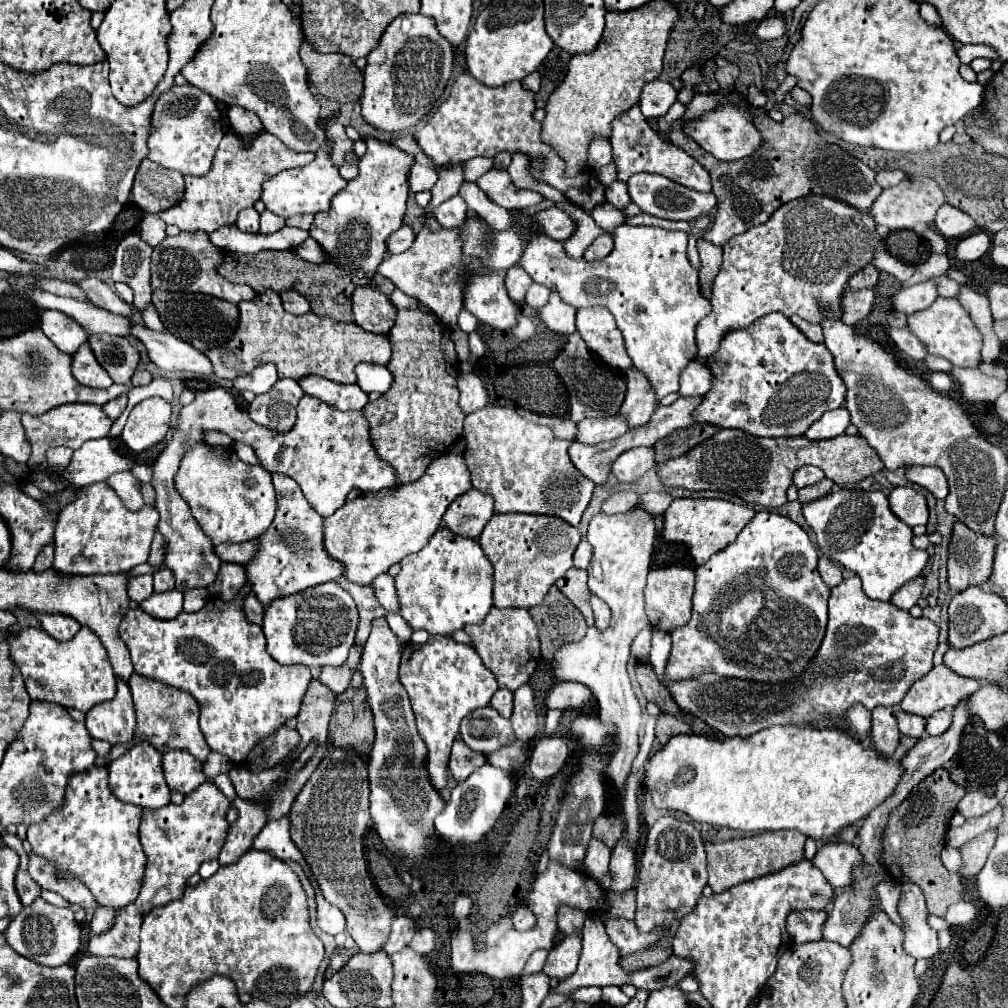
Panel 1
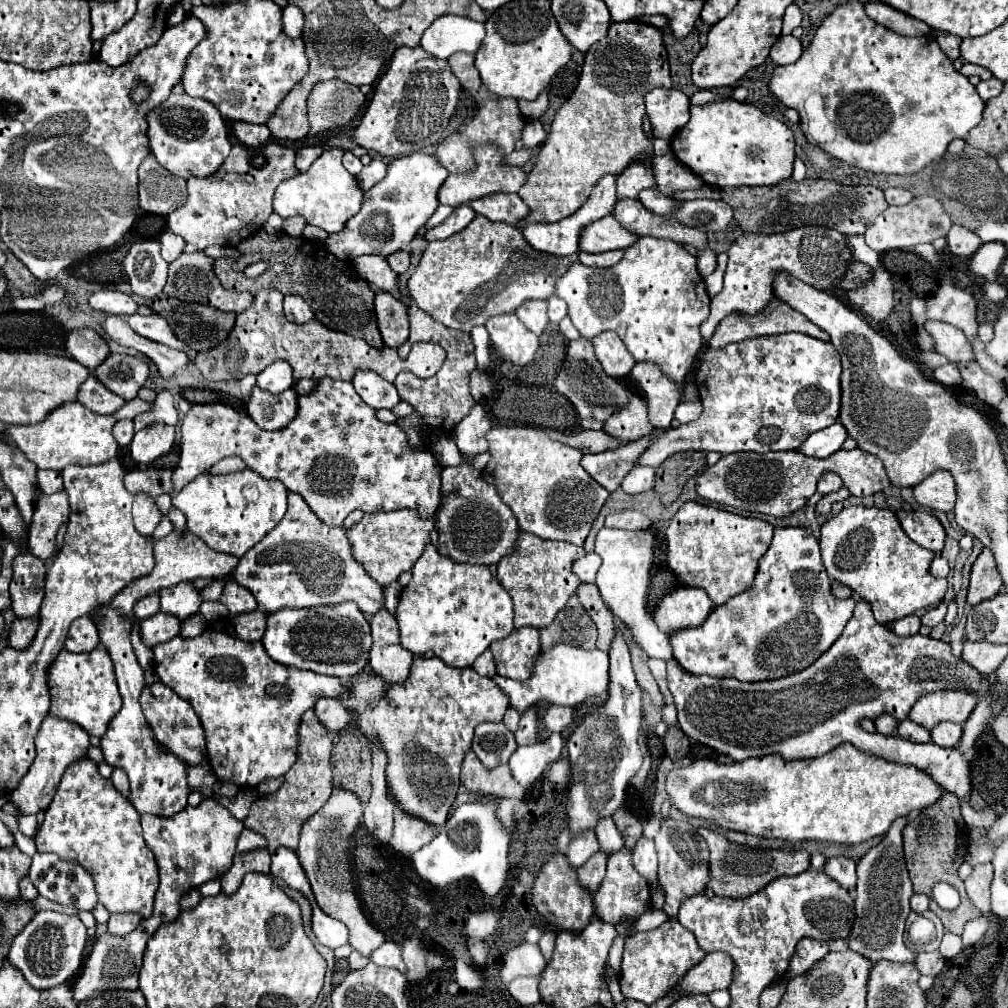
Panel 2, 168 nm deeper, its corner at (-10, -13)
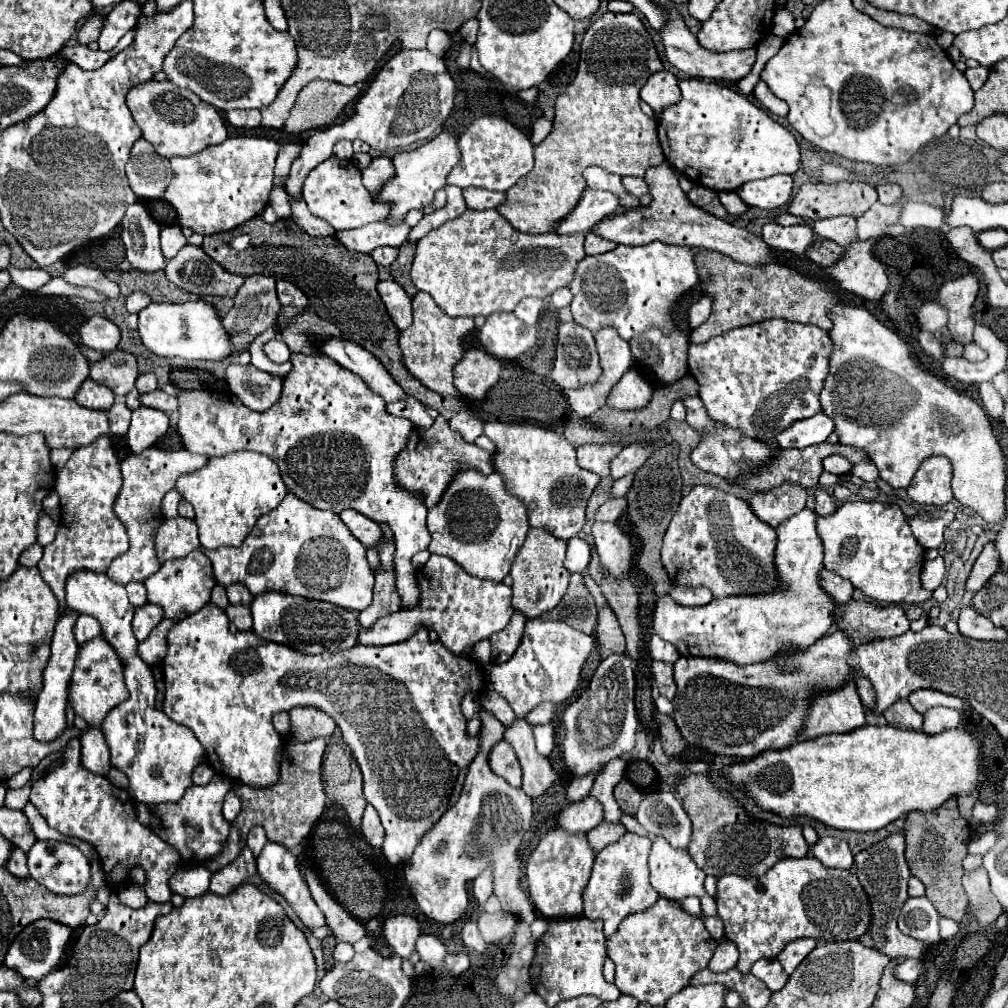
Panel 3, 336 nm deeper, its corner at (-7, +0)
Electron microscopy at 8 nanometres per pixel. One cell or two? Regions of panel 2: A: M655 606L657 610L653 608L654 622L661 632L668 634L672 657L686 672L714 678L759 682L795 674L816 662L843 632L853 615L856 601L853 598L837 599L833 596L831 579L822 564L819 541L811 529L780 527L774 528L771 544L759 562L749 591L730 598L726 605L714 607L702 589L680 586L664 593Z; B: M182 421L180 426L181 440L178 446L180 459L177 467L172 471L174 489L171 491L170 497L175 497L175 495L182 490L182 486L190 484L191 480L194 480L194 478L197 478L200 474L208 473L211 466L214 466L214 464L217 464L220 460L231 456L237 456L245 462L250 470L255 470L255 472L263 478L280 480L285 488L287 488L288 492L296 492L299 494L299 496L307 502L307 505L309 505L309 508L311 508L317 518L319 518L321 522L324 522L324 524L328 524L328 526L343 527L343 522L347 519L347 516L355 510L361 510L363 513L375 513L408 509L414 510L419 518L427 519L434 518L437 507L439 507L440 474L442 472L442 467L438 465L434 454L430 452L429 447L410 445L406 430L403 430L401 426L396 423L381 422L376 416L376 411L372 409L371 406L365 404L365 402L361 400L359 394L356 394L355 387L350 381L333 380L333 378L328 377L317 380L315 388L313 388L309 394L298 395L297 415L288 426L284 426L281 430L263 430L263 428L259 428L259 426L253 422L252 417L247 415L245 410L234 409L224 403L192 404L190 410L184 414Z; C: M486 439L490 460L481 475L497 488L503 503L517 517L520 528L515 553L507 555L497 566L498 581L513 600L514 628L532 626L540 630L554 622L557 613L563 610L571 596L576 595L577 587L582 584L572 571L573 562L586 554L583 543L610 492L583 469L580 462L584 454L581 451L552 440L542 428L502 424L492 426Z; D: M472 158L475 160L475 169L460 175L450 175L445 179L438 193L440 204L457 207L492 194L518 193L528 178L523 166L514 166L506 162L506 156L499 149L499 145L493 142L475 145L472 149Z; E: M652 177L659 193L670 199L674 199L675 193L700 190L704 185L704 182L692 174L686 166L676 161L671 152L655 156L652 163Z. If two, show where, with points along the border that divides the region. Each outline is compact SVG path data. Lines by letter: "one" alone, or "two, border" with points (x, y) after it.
A: two, border (714, 607), (698, 625), (677, 629), (668, 635)
B: one
C: two, border (520, 531), (529, 531), (543, 539), (564, 540), (582, 547)
D: one
E: one

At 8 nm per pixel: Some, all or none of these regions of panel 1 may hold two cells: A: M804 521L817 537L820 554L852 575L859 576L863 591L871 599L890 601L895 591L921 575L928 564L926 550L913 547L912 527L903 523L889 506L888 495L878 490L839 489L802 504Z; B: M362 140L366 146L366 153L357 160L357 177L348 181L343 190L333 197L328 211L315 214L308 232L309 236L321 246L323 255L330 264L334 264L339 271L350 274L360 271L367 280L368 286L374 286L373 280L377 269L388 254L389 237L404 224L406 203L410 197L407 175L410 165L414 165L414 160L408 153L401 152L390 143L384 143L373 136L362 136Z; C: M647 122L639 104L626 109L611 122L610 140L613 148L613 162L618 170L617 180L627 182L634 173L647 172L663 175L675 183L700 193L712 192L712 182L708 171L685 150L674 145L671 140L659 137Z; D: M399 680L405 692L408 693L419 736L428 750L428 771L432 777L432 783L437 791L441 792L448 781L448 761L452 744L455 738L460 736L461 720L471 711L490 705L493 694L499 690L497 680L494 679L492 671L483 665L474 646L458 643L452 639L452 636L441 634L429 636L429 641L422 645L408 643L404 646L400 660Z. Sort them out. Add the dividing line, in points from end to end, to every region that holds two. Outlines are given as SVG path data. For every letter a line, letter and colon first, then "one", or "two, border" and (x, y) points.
A: one
B: one
C: one
D: one

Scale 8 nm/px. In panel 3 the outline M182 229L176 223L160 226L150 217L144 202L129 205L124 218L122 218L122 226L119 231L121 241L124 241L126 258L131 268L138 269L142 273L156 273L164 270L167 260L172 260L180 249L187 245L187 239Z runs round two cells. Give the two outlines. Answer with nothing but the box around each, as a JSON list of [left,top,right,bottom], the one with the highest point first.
[[119,202,167,273],[161,224,187,260]]

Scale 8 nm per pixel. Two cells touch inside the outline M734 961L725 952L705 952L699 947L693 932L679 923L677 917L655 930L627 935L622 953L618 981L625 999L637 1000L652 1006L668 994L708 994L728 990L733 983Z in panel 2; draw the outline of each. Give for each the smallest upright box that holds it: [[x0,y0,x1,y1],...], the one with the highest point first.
[[618,917,707,1006],[674,952,734,994]]

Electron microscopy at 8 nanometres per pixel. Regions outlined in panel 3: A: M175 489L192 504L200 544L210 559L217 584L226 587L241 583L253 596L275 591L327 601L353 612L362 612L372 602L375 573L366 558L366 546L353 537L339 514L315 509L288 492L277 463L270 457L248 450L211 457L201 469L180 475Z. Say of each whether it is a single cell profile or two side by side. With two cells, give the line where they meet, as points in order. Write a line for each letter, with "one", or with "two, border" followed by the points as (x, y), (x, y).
A: two, border (289, 492), (255, 523), (241, 543), (206, 551)

